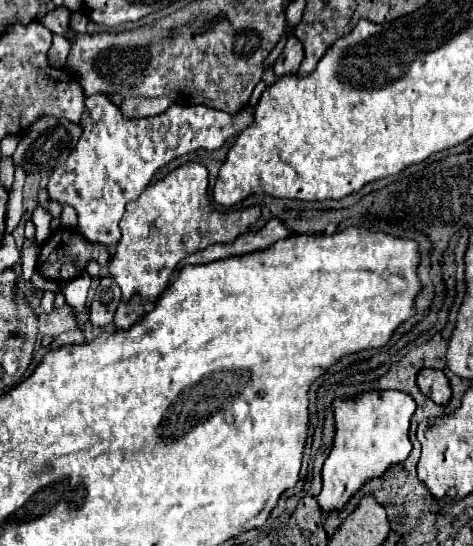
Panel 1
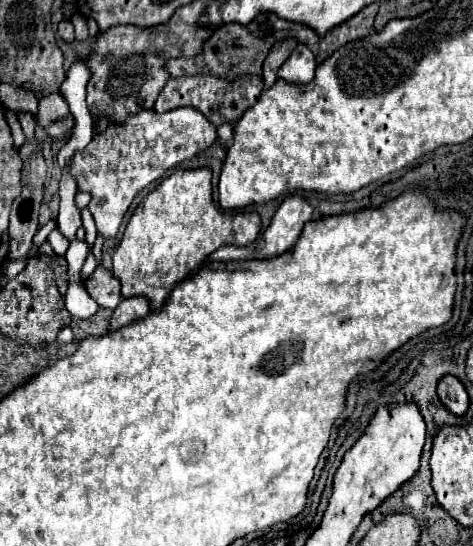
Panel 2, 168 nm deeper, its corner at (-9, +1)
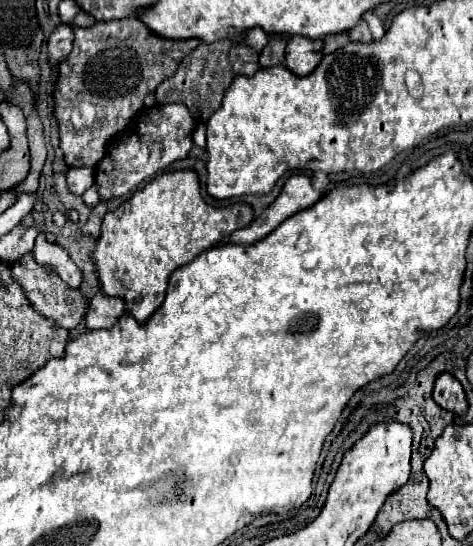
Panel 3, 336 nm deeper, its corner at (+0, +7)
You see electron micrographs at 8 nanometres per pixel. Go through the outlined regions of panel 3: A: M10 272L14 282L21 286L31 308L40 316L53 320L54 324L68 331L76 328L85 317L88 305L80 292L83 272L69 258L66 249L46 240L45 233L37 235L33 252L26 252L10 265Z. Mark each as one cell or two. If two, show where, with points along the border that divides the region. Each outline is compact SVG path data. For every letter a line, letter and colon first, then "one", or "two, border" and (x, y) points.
A: two, border (33, 252), (33, 257), (40, 264), (49, 266), (65, 283), (79, 289)

